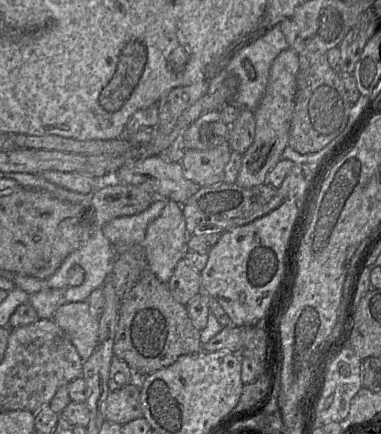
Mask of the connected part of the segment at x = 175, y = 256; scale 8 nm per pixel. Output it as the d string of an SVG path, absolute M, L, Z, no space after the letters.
M167 200L160 215L148 225L142 243L147 259L147 268L155 274L160 282L167 283L171 278L177 263L184 257L187 239L188 233L182 205L173 200Z

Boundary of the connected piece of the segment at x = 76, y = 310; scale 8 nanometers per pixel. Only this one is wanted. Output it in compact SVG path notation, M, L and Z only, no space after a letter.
M86 301L57 307L53 320L69 337L83 363L87 361L98 340L99 318Z

